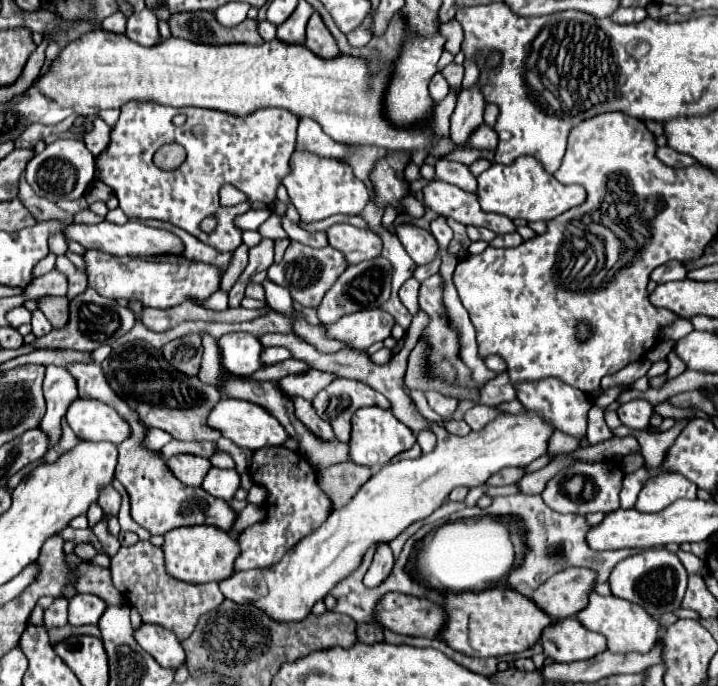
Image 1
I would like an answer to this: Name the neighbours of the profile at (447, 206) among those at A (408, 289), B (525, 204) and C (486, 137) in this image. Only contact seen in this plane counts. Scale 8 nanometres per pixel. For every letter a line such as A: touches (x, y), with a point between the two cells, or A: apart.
A: apart
B: touches (490, 212)
C: apart

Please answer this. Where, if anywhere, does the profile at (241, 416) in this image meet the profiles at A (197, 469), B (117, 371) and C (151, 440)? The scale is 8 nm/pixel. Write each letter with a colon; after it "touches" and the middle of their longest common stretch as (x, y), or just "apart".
A: apart
B: touches (208, 425)
C: apart

